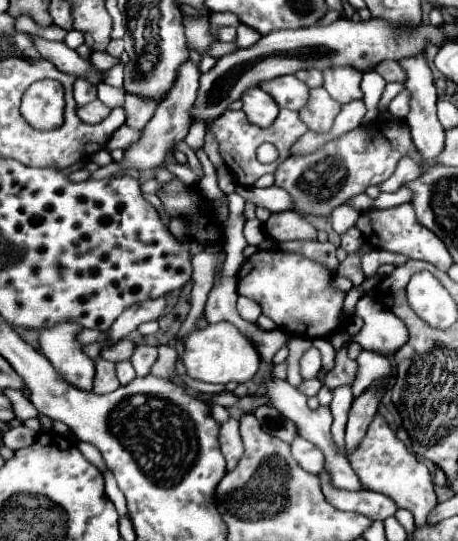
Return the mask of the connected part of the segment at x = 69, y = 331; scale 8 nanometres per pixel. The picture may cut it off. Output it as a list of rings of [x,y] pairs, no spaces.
[[[60,323],[56,327],[40,331],[40,349],[64,377],[68,385],[76,385],[84,391],[92,389],[94,381],[94,363],[82,353],[82,345],[76,341],[76,333],[82,327],[76,323]]]

